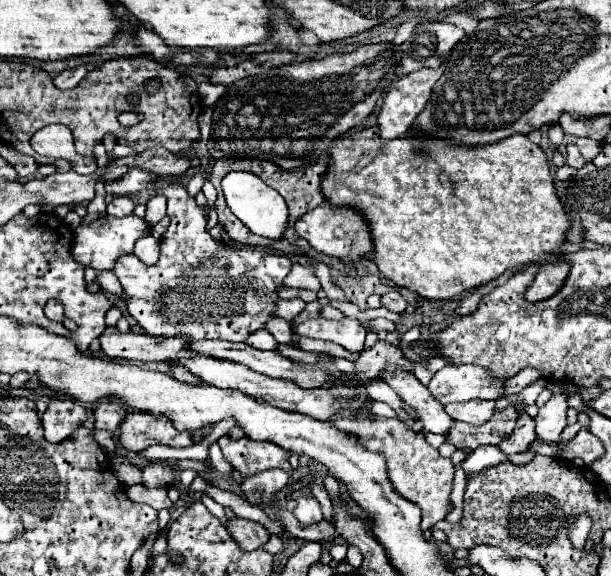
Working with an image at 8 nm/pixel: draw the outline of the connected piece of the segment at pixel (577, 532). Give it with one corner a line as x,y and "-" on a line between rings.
581,512
581,514
575,516
573,524
569,526
569,540
571,540
571,544
573,544
575,550
583,550
587,538
589,538
591,522
593,522
593,520
591,520
585,512

